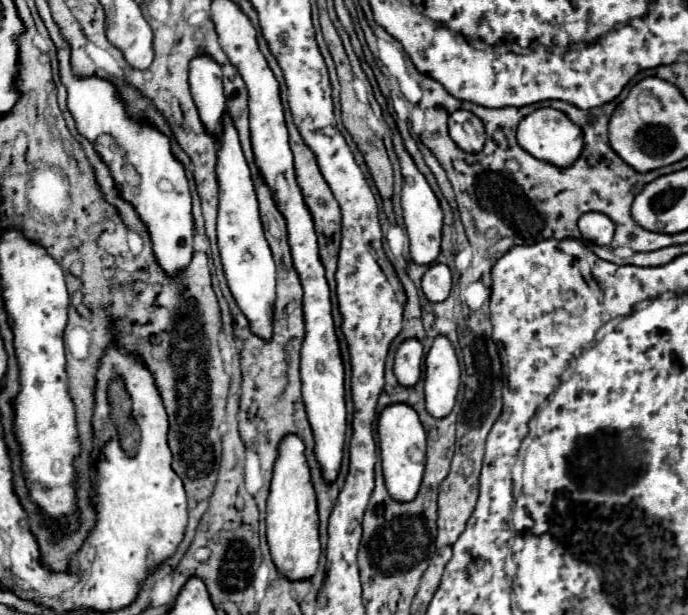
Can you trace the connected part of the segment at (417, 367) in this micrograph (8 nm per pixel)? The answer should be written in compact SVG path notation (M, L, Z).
M413 338L401 342L401 346L395 352L395 376L399 384L413 386L419 380L421 374L421 360L423 360L423 344Z

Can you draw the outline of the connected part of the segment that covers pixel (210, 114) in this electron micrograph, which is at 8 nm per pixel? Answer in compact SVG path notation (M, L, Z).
M197 54L189 62L189 84L207 132L221 134L221 116L225 112L221 66L209 54Z

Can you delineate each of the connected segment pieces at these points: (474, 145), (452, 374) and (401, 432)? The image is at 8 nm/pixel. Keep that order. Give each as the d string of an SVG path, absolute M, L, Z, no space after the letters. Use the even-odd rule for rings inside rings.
M457 110L449 116L449 136L465 152L481 152L485 146L483 122L467 110Z
M437 336L425 358L425 406L433 418L443 418L453 410L461 370L451 342Z
M389 404L379 414L377 434L379 434L379 448L381 448L381 462L383 462L383 476L385 476L387 492L399 502L413 500L421 486L421 478L425 470L425 438L427 438L417 412L409 408L409 404ZM411 450L421 450L423 460L421 462L413 460L409 456Z

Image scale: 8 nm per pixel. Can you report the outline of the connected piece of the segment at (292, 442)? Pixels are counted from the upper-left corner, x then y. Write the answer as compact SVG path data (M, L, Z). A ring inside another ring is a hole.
M289 434L279 444L279 454L273 466L273 480L267 498L267 542L277 570L289 580L311 578L317 570L321 544L319 544L319 516L317 496L313 492L311 468L305 454L301 436Z

